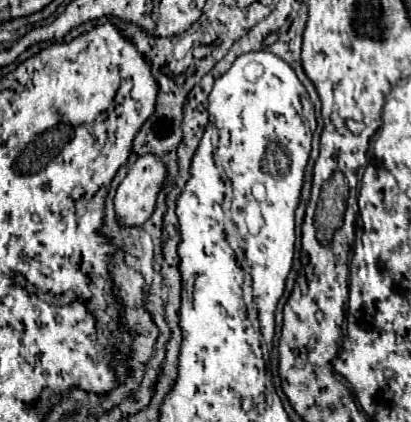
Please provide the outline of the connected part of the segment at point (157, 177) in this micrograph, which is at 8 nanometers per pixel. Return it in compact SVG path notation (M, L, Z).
M155 154L139 156L115 192L113 204L117 222L127 228L141 226L155 210L163 180L165 162Z

